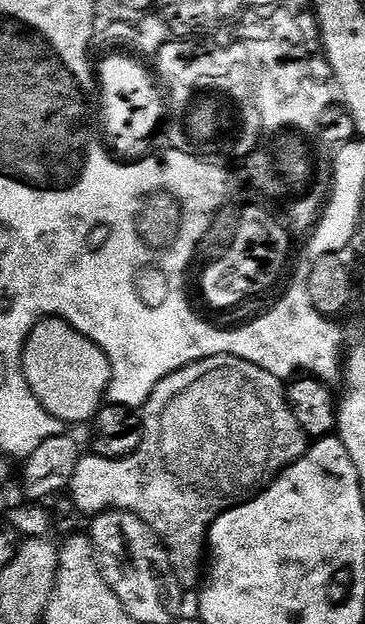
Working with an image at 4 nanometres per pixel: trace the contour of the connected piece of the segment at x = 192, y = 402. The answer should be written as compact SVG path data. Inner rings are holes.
M208 355L205 359L196 359L194 363L188 363L185 367L171 372L153 387L153 392L147 396L145 405L140 408L139 414L141 417L141 440L137 448L130 455L123 456L122 459L108 459L92 453L82 454L77 460L72 475L68 476L67 495L68 498L72 499L74 508L78 512L86 511L86 516L89 517L106 509L132 511L133 514L138 515L161 538L161 544L164 545L166 553L169 554L171 569L181 588L196 588L203 579L203 560L207 555L209 526L216 521L222 511L234 506L238 501L252 496L262 484L272 480L278 472L301 458L307 450L307 436L299 425L299 421L295 421L295 413L291 413L286 384L267 369L234 355Z

